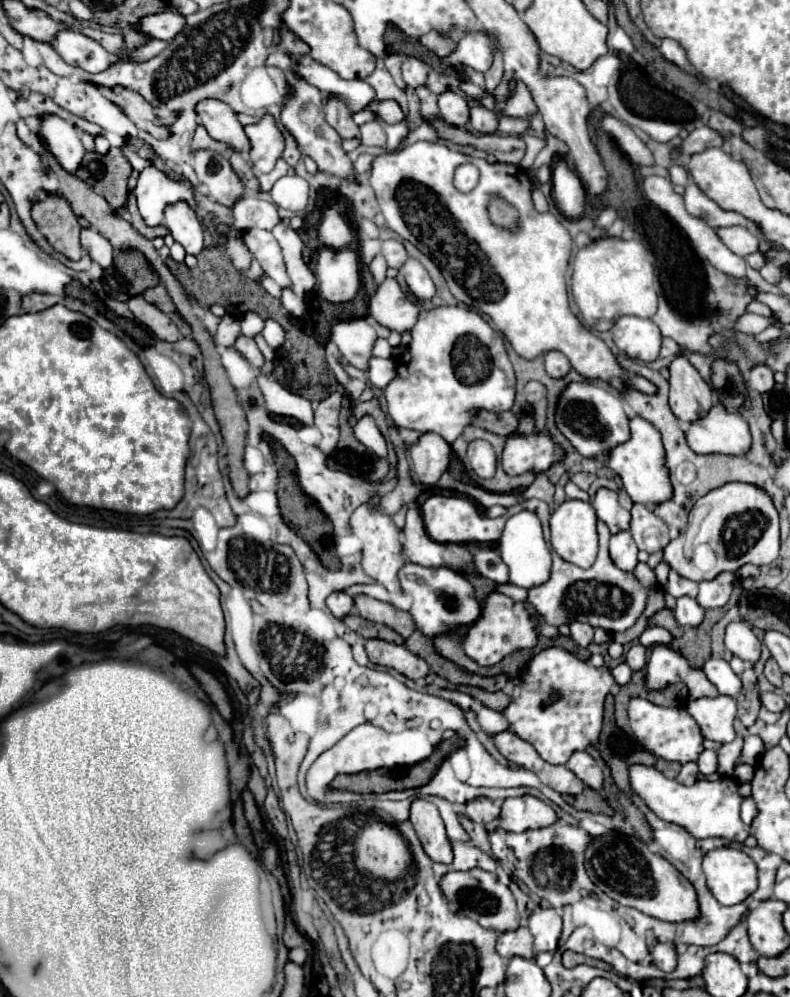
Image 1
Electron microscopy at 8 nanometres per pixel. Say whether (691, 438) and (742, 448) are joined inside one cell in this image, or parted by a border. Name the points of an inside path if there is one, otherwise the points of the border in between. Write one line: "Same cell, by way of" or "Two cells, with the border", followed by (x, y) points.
Same cell, by way of (717, 440)

